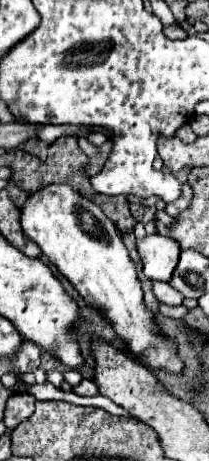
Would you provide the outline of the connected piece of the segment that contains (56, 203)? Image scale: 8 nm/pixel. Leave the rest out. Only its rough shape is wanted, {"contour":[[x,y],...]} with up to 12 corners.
{"contour":[[67,184],[27,196],[33,240],[119,338],[179,372],[135,264],[97,204]]}

